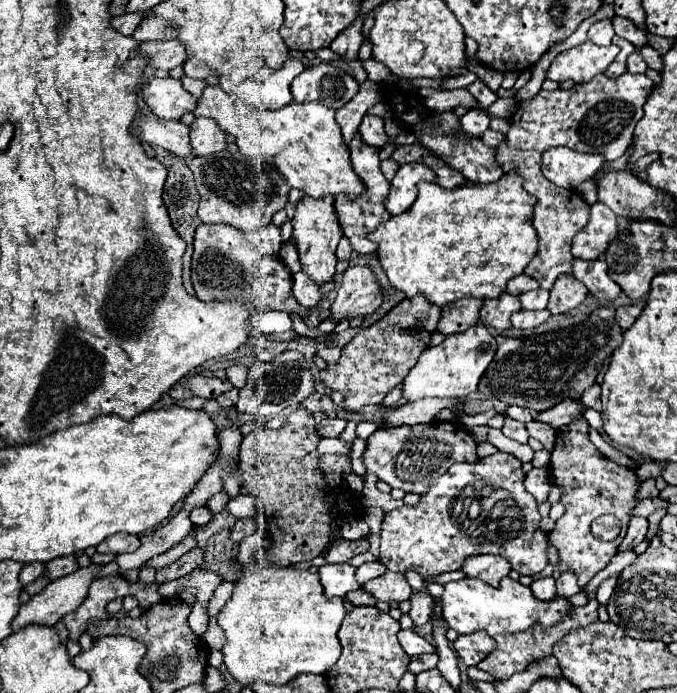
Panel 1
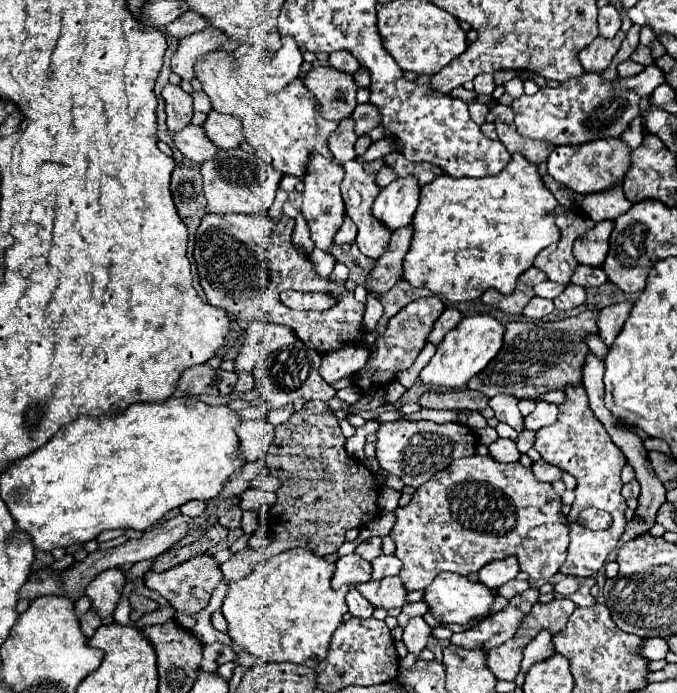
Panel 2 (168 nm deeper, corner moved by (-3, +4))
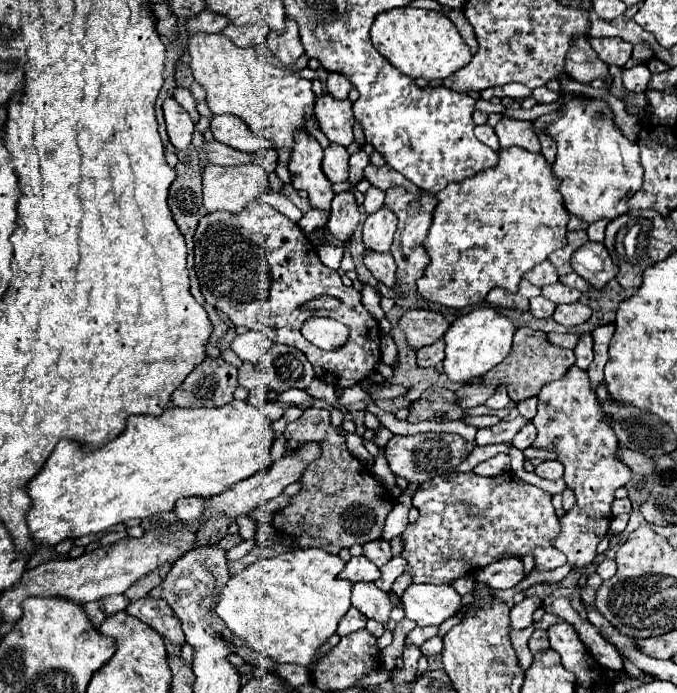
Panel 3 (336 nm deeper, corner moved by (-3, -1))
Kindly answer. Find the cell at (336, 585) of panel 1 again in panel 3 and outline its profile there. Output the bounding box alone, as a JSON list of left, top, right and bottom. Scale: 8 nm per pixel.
[338,555,380,583]

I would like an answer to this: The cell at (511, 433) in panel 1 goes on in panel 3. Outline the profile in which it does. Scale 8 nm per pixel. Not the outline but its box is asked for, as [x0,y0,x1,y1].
[484,387,510,409]

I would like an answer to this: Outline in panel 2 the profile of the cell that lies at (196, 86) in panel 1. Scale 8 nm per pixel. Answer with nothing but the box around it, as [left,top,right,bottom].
[192,92,212,114]

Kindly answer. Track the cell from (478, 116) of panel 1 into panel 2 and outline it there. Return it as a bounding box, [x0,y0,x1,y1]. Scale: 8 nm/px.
[470,102,488,126]

